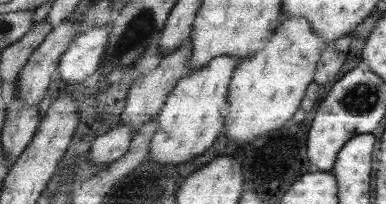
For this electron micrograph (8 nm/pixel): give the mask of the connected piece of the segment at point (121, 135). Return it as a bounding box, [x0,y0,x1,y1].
[87,124,133,166]

